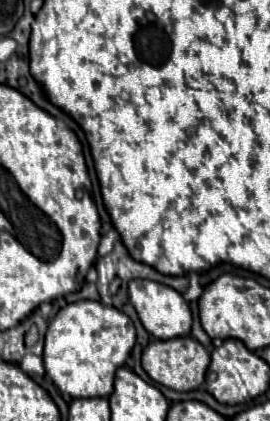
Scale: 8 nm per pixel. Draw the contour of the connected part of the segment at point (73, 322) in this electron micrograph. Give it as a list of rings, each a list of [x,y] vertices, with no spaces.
[[[79,300],[61,308],[45,334],[43,362],[61,392],[73,398],[107,398],[113,392],[113,376],[123,366],[135,344],[135,326],[127,314],[95,300]]]

